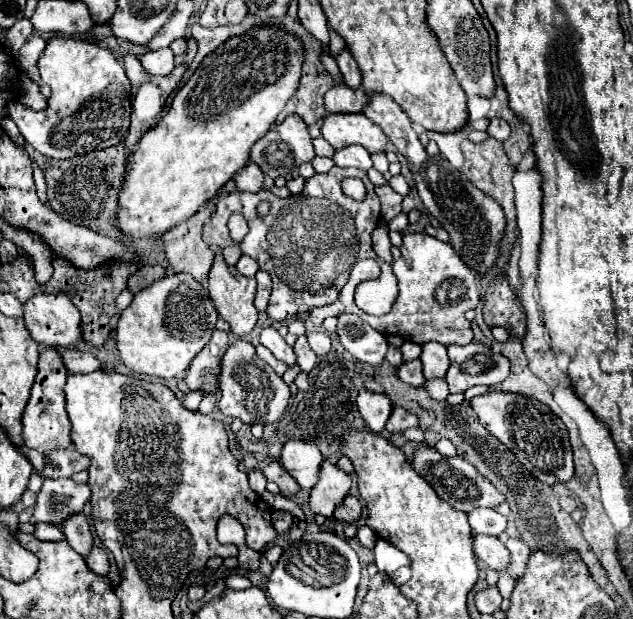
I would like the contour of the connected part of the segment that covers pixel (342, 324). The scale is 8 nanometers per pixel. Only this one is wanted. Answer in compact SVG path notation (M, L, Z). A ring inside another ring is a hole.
M344 314L338 318L338 338L342 346L360 362L380 366L388 352L388 340L368 324L356 324L356 316Z

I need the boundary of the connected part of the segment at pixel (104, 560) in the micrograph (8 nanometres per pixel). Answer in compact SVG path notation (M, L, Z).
M92 548L92 552L86 556L86 564L98 576L106 576L108 570L110 570L108 556L106 556L106 552L102 548Z

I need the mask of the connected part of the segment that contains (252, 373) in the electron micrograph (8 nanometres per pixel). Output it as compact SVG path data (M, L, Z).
M236 340L228 346L220 362L220 402L218 408L224 416L240 418L246 424L272 424L286 410L290 400L288 384L264 362L258 358L256 348L248 340Z

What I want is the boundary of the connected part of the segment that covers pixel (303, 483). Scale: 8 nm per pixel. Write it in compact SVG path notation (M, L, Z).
M288 440L280 456L280 464L306 492L310 492L318 484L322 462L324 462L324 456L316 448L316 444L310 444L304 440Z

